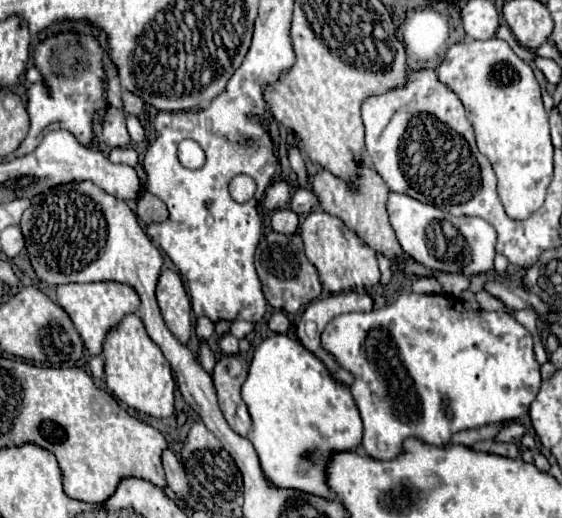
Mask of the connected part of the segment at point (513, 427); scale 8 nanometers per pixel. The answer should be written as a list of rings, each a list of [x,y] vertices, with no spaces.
[[[514,421],[510,425],[506,425],[498,435],[496,435],[496,441],[520,441],[522,435],[526,433],[526,425],[520,423],[520,421]]]

